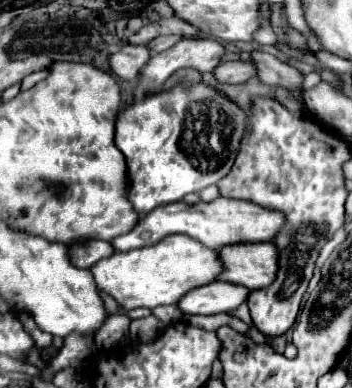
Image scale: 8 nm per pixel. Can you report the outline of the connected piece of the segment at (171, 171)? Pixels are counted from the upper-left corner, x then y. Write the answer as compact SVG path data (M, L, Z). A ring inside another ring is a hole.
M205 82L189 86L177 84L171 90L149 94L141 100L135 100L131 106L127 106L123 112L117 114L117 126L115 126L115 144L125 154L127 160L127 170L131 180L129 200L133 202L135 210L139 214L149 214L149 210L157 206L179 202L189 192L199 192L211 184L217 184L217 174L213 170L217 170L223 162L225 162L225 174L231 170L245 130L247 130L247 114L243 112L243 108L235 102L229 102L225 94L217 92ZM193 98L219 98L221 110L227 112L229 124L232 126L231 137L229 136L228 143L225 144L223 154L219 156L213 154L209 148L203 150L201 154L201 148L191 144L187 148L181 142L185 112L187 106L193 102Z

